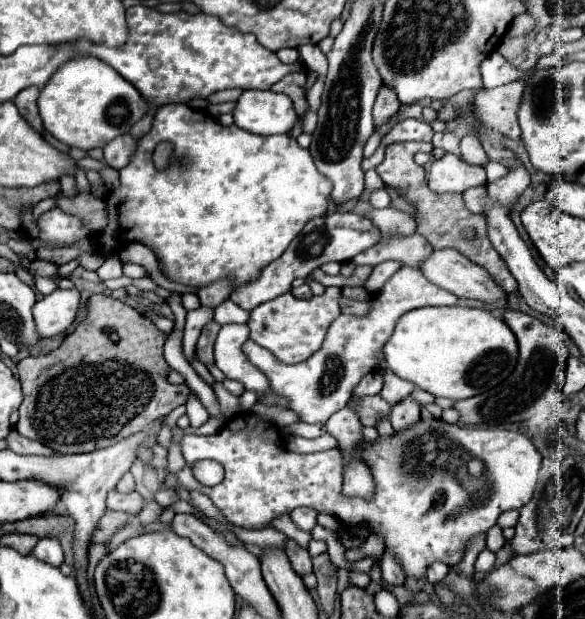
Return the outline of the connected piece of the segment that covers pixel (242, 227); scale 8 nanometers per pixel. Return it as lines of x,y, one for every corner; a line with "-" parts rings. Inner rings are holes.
169,103
169,105
163,105
161,109
157,109
157,113
155,113
155,117
153,117
151,131
149,131
145,137
139,139
137,149
135,149
133,157
129,159
129,165
125,165
123,169
119,169
119,187
117,187
115,191
111,191
111,193
107,195
107,199
105,199
105,211
107,211
107,215
109,215
107,227
101,229
101,231
91,231
89,227
85,227
85,223
83,223
77,215
63,213
59,207
55,207
55,209
51,209
51,211
47,211
47,213
43,213
43,215
39,217
39,235
37,235
37,239
41,239
41,241
47,243
47,245
65,245
65,247
69,247
69,245
73,245
73,243
77,243
77,241
81,241
81,239
93,237
103,249
113,251
113,233
119,231
127,243
137,241
137,243
143,243
145,247
149,247
149,249
157,255
157,259
161,261
161,269
163,269
163,273
165,273
165,277
167,277
169,281
175,281
175,283
181,283
181,285
205,287
205,285
211,285
211,283
215,283
215,281
219,281
219,279
229,279
231,285
233,285
233,289
237,289
237,287
241,287
245,281
257,279
257,277
261,275
261,271
263,271
271,261
275,261
275,259
289,247
289,243
299,235
299,231
305,227
307,221
311,221
313,217
323,217
323,215
327,213
331,189
333,189
333,185
329,185
329,179
327,179
323,173
317,171
309,149
299,147
299,143
297,143
291,135
269,135
269,137
253,135
253,133
249,133
249,131
245,131
245,129
239,129
237,125
223,127
223,125
219,125
211,115
207,115
207,113
203,113
203,111
195,111
195,109
191,109
189,105
185,105
185,103
-
161,141
169,141
169,143
173,145
171,161
169,161
169,165
167,165
163,171
157,169
157,167
153,165
153,159
151,159
153,149
155,149

